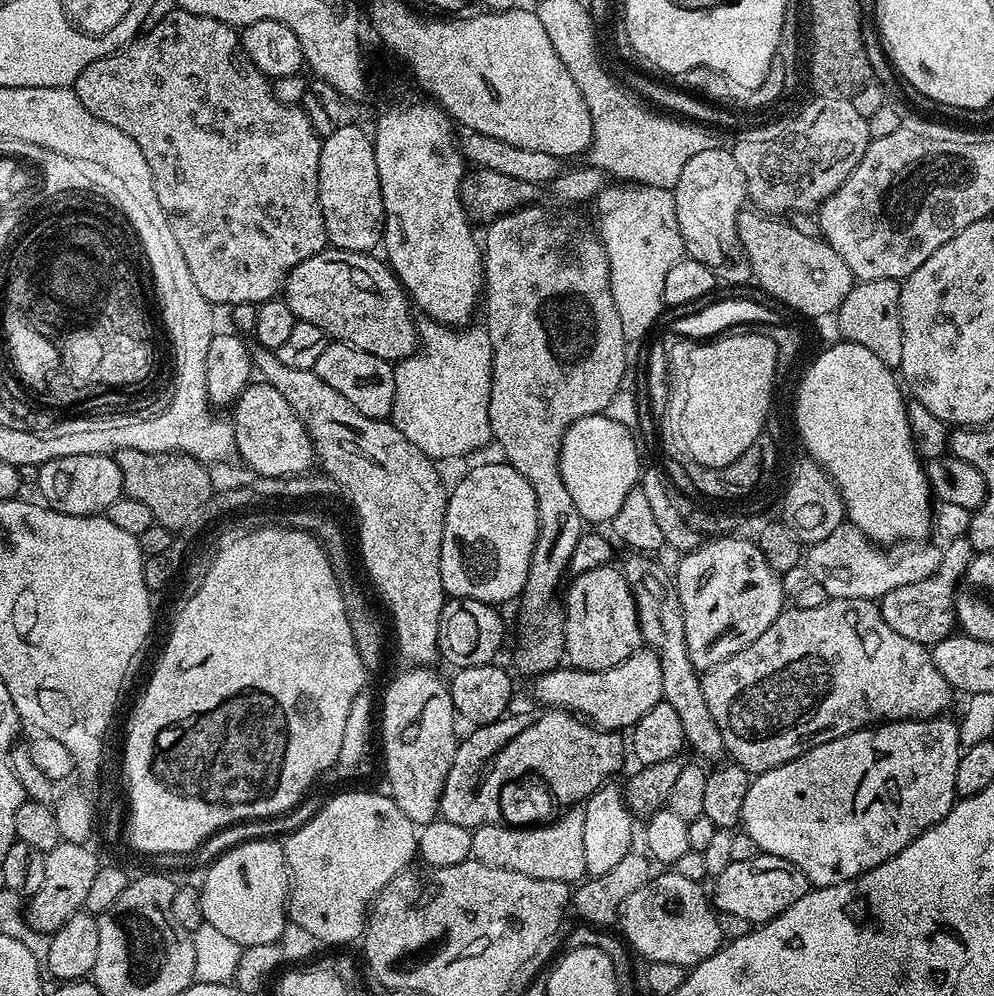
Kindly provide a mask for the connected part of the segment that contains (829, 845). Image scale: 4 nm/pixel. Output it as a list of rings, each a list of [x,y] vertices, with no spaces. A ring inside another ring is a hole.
[[[942,715],[933,716],[931,720],[880,722],[875,726],[860,728],[857,732],[851,732],[842,738],[826,742],[822,746],[814,746],[808,752],[804,752],[798,758],[794,758],[774,770],[759,773],[749,783],[746,790],[746,802],[742,802],[742,814],[740,815],[742,831],[750,834],[750,838],[754,838],[757,849],[763,855],[786,858],[786,862],[798,866],[798,870],[802,870],[802,874],[806,874],[809,885],[817,888],[834,886],[838,882],[852,880],[866,870],[874,870],[874,866],[884,864],[890,858],[894,858],[894,854],[906,850],[906,846],[910,846],[910,842],[914,842],[914,838],[918,838],[918,834],[922,834],[930,826],[934,826],[942,818],[946,818],[946,814],[958,799],[954,786],[954,774],[958,770],[962,747],[959,740],[959,723],[955,719],[953,721],[948,719],[947,715]]]

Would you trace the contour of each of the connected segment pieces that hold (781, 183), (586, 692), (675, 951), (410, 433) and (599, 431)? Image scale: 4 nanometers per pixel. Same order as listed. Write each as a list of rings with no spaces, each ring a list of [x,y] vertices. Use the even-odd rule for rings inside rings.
[[[823,100],[813,104],[800,119],[791,120],[791,123],[776,124],[776,127],[765,128],[764,131],[752,132],[751,135],[744,131],[739,133],[736,145],[731,145],[730,150],[734,154],[734,162],[738,162],[738,170],[742,170],[742,178],[746,182],[746,190],[748,191],[748,200],[751,201],[761,213],[764,214],[791,214],[793,212],[815,213],[819,209],[822,202],[826,202],[826,198],[830,198],[830,194],[834,194],[838,190],[838,186],[842,186],[842,182],[846,182],[846,178],[850,178],[850,174],[854,170],[854,166],[858,166],[858,162],[862,162],[862,154],[866,154],[870,143],[868,135],[868,117],[858,114],[858,110],[854,110],[852,104],[841,103],[838,100]]]
[[[641,646],[626,662],[610,666],[610,670],[582,670],[561,666],[552,672],[544,672],[531,681],[532,696],[537,705],[564,708],[574,712],[587,723],[605,730],[631,730],[637,722],[664,698],[662,694],[662,662],[658,654],[647,646]]]
[[[664,870],[661,874],[653,875],[630,898],[626,898],[618,917],[618,928],[624,931],[623,939],[627,947],[637,956],[645,956],[648,962],[674,962],[686,970],[706,962],[725,943],[726,935],[720,929],[721,917],[710,903],[709,893],[701,882],[690,882],[690,878],[682,878],[675,870]]]
[[[421,323],[418,328],[418,354],[399,361],[392,369],[396,389],[390,423],[433,462],[456,460],[459,456],[468,456],[493,443],[490,426],[492,343],[487,327],[472,327],[457,330],[447,324]]]
[[[608,415],[578,418],[578,422],[566,430],[560,447],[562,482],[566,482],[566,490],[570,490],[574,506],[578,506],[578,514],[592,526],[604,526],[612,521],[626,494],[637,487],[642,475],[640,452],[636,449],[637,437],[633,429],[619,424],[614,417]]]

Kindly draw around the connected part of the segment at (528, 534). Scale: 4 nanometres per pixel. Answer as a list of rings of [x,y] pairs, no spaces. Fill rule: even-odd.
[[[506,462],[499,463],[480,464],[470,469],[456,485],[451,485],[440,551],[445,593],[449,597],[465,596],[493,606],[501,606],[507,600],[515,601],[524,591],[526,574],[530,570],[530,554],[538,534],[538,502],[534,490],[530,490],[530,482],[526,482],[526,478]]]

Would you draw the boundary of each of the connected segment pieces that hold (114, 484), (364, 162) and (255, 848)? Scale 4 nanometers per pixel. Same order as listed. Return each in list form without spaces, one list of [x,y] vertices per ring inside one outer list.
[[[70,454],[66,458],[54,458],[39,465],[40,492],[43,503],[49,508],[71,516],[99,516],[107,513],[108,508],[124,491],[122,470],[111,455]]]
[[[345,122],[334,134],[323,137],[318,158],[318,198],[322,218],[326,226],[328,243],[331,247],[341,248],[347,252],[371,253],[372,248],[384,239],[384,207],[382,206],[382,190],[378,182],[378,162],[376,149],[371,135],[368,136],[356,124]]]
[[[248,840],[245,844],[243,841],[217,856],[207,868],[204,884],[199,885],[204,923],[215,926],[221,934],[226,934],[226,938],[234,938],[234,942],[238,942],[244,948],[277,943],[281,939],[279,936],[284,932],[284,920],[286,924],[286,905],[290,887],[283,847],[272,840]]]

